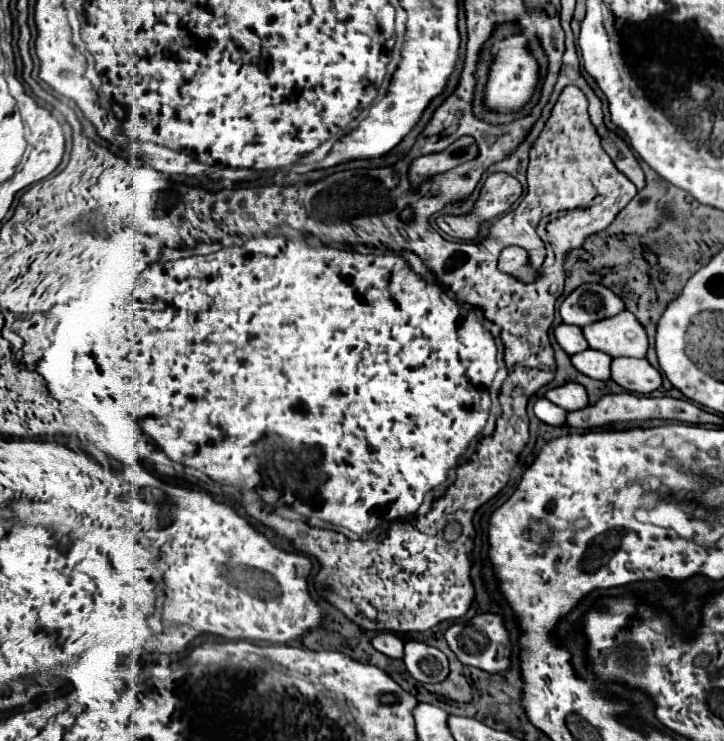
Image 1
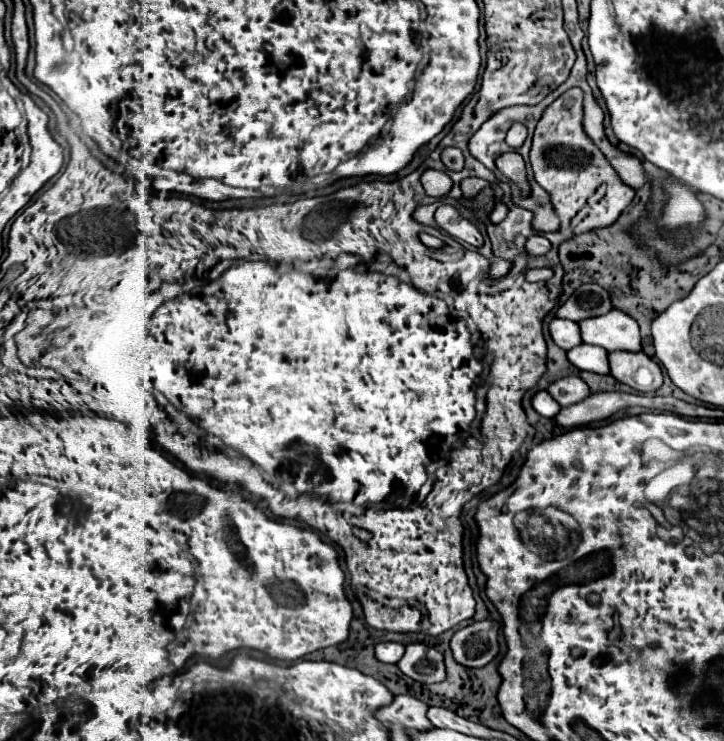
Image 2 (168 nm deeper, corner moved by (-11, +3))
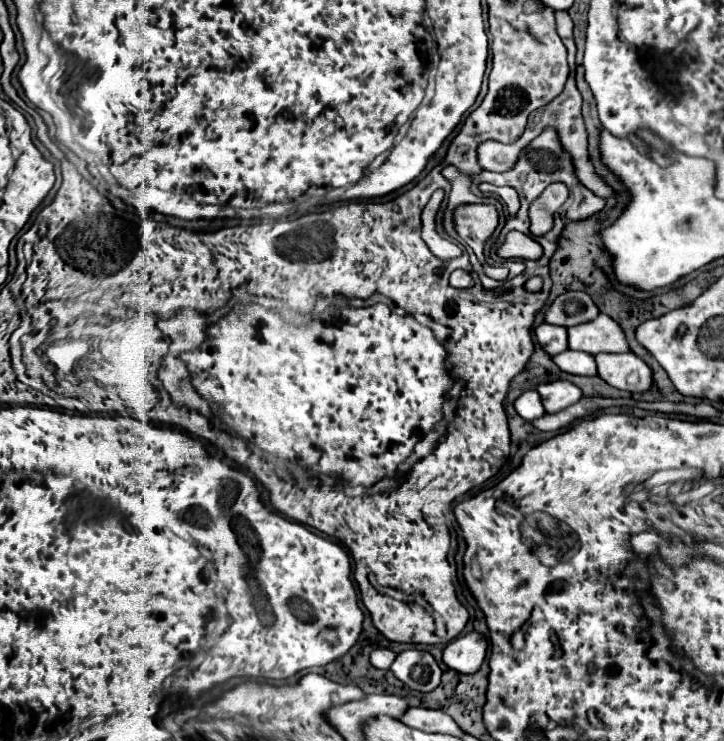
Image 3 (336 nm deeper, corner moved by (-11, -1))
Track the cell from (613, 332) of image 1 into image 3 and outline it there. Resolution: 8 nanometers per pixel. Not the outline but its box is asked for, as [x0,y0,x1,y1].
[569,314,629,354]

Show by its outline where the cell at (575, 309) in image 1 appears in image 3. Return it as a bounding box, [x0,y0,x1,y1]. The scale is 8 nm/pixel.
[545,292,599,328]

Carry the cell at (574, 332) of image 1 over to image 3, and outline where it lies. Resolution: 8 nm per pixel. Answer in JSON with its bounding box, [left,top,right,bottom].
[535,322,567,356]

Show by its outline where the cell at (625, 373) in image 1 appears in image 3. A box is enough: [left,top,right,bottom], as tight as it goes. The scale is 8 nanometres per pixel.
[597,352,653,394]

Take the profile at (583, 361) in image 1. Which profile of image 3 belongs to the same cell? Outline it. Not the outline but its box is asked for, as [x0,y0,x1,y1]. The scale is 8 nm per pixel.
[553,350,597,376]

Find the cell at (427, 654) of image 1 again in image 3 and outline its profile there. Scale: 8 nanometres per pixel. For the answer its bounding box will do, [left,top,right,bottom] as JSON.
[391,650,443,692]

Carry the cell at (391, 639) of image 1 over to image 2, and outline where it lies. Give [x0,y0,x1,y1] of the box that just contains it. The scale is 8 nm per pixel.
[375,642,405,664]

